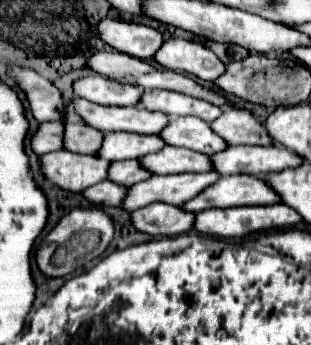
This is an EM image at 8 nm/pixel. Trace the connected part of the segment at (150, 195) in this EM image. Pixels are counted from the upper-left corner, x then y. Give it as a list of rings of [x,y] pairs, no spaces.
[[[217,172],[203,174],[171,174],[171,176],[151,176],[139,184],[127,188],[127,194],[121,202],[123,210],[133,212],[153,202],[165,202],[173,206],[181,206],[209,184],[217,180]]]

